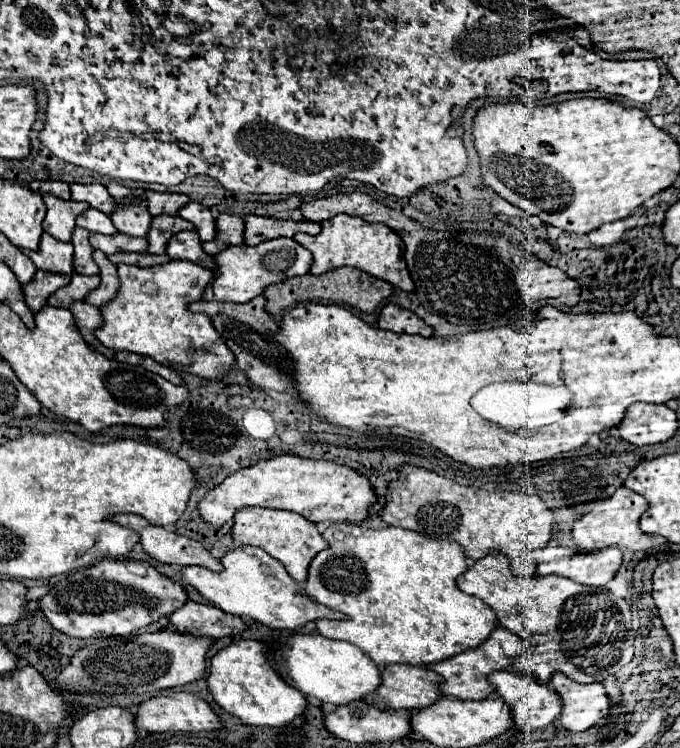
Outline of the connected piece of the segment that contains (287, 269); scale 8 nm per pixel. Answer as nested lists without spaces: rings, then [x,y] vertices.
[[[275,238],[261,242],[259,246],[229,246],[223,254],[215,256],[215,276],[207,286],[203,300],[219,300],[219,302],[247,302],[255,296],[261,296],[265,286],[281,282],[291,276],[303,276],[309,272],[313,254],[301,244],[293,242],[293,238]]]

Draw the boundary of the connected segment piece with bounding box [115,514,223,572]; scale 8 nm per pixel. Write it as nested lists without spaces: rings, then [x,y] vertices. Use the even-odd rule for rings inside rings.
[[[117,514],[115,522],[135,530],[141,536],[145,552],[163,564],[175,564],[175,566],[197,564],[213,572],[223,570],[223,564],[215,556],[211,556],[207,548],[203,548],[199,542],[187,536],[179,536],[175,532],[167,532],[165,528],[153,526],[137,514]]]

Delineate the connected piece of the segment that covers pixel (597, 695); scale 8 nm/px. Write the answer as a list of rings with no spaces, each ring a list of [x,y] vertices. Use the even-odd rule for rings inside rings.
[[[557,672],[553,674],[549,686],[561,696],[563,700],[563,712],[559,716],[559,722],[571,730],[571,732],[585,732],[589,730],[591,726],[597,726],[601,718],[607,718],[609,714],[609,708],[611,708],[611,702],[609,702],[609,696],[607,696],[607,690],[603,684],[577,684],[573,682],[571,678],[567,678],[565,674]]]

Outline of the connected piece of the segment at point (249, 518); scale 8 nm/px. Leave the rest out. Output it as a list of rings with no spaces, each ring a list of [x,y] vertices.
[[[243,508],[235,514],[233,524],[233,540],[239,546],[257,546],[263,548],[267,554],[277,558],[289,572],[289,576],[297,582],[305,582],[307,568],[315,554],[327,548],[327,542],[319,534],[317,526],[305,520],[303,516],[287,510],[273,510],[273,508]]]

